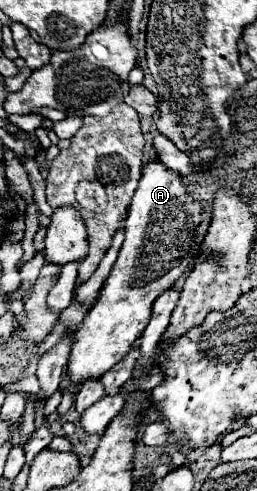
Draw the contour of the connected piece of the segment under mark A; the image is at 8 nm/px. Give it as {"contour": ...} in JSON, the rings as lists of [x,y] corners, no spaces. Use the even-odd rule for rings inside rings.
{"contour":[[[151,161],[143,167],[143,175],[139,179],[139,187],[131,199],[131,205],[127,209],[127,219],[125,219],[125,241],[119,251],[119,257],[99,293],[97,303],[89,309],[85,315],[81,327],[73,333],[73,343],[71,343],[71,355],[67,361],[67,377],[75,387],[81,387],[83,383],[91,379],[99,379],[105,371],[109,371],[131,347],[135,341],[141,337],[143,327],[147,327],[151,319],[151,305],[153,301],[169,289],[181,273],[193,265],[195,255],[197,255],[197,245],[193,243],[193,231],[201,221],[201,205],[195,203],[187,193],[183,183],[179,181],[179,173],[167,169],[159,161]]]}

